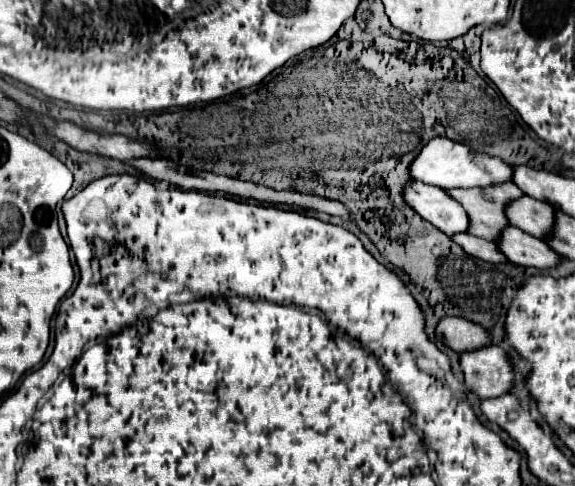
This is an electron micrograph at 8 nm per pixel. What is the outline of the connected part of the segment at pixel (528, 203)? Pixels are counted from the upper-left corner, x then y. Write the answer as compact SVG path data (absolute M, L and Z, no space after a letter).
M519 197L507 203L507 221L533 237L545 239L555 223L555 215L549 203L537 201L533 197Z

